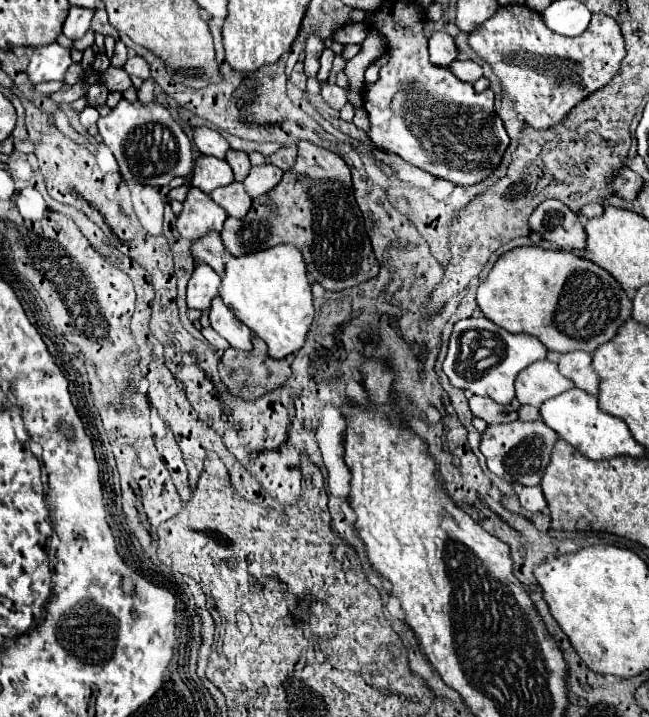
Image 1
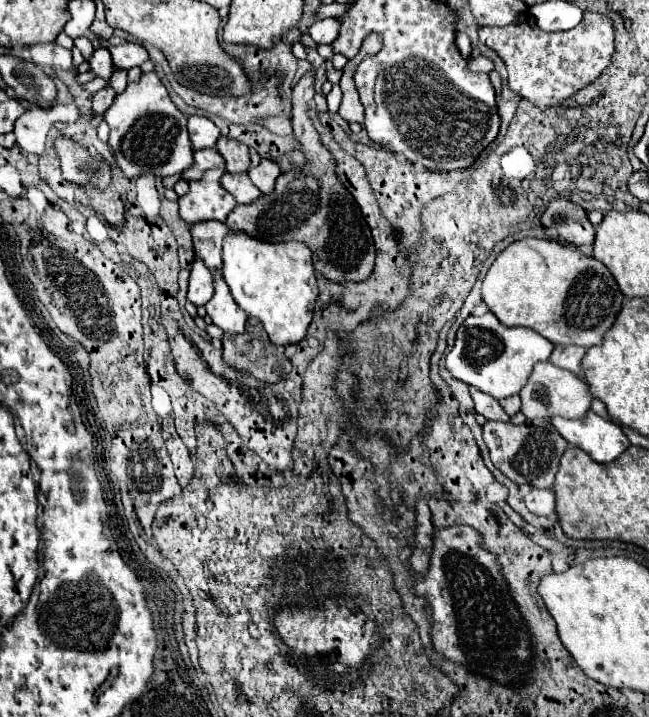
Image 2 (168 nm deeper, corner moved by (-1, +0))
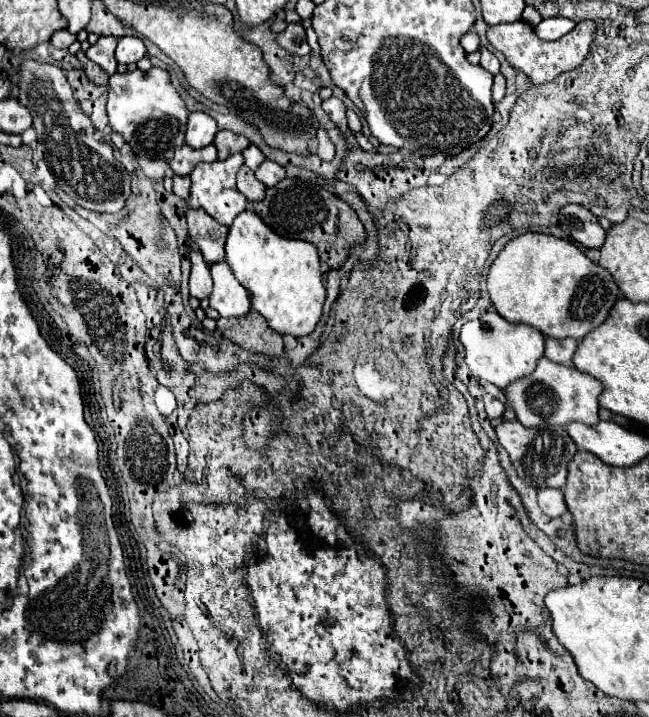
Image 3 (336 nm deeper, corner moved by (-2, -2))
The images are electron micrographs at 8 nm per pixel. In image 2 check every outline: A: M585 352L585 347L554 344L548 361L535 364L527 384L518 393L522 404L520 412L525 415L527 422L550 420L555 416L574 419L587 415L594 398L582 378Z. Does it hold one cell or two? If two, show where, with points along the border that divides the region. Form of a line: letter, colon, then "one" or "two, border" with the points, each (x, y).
A: two, border (548, 360), (565, 369), (581, 377)

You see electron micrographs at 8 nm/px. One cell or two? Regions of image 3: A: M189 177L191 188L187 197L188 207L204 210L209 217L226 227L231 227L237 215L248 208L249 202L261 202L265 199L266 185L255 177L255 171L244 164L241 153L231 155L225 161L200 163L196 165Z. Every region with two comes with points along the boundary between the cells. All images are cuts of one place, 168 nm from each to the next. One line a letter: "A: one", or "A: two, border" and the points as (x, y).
A: two, border (243, 163), (236, 173), (236, 187), (248, 202)

